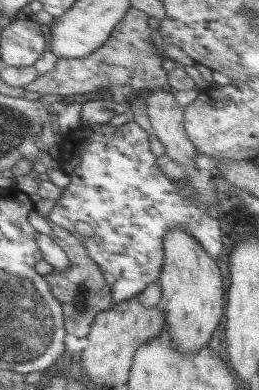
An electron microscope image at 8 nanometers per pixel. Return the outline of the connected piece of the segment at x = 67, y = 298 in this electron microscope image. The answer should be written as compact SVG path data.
M47 216L45 218L53 230L51 236L63 249L63 252L67 254L71 266L69 270L63 272L53 269L51 273L44 275L44 277L49 283L53 296L61 303L65 320L65 332L77 338L85 338L89 335L90 326L93 324L95 317L100 312L105 312L115 305L111 298L110 286L106 283L98 264L95 264L88 257L85 245L71 232L53 224Z

